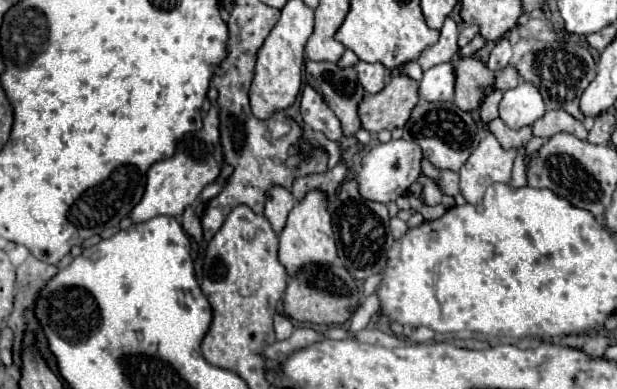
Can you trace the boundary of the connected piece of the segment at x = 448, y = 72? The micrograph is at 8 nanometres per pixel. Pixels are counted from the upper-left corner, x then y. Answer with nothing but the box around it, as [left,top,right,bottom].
[419,62,455,100]

